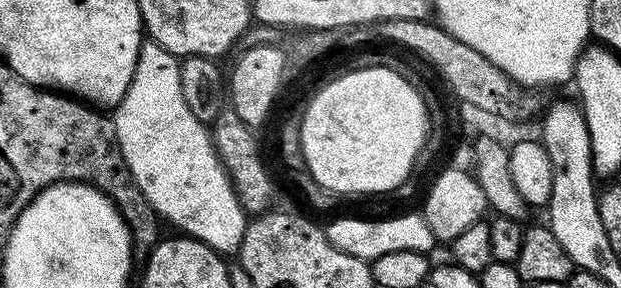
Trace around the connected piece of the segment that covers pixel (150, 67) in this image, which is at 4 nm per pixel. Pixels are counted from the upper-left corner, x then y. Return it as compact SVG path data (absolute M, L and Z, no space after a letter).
M142 42L131 85L121 102L116 104L111 118L115 141L127 161L127 169L131 169L131 177L137 182L143 197L147 197L158 216L166 224L174 223L181 230L178 232L184 233L188 238L206 243L222 257L229 257L232 251L233 254L240 252L247 226L247 212L239 201L229 172L221 164L221 158L217 155L217 148L213 145L206 124L199 122L195 113L187 109L187 101L183 101L178 56L163 49L163 45L158 43Z

